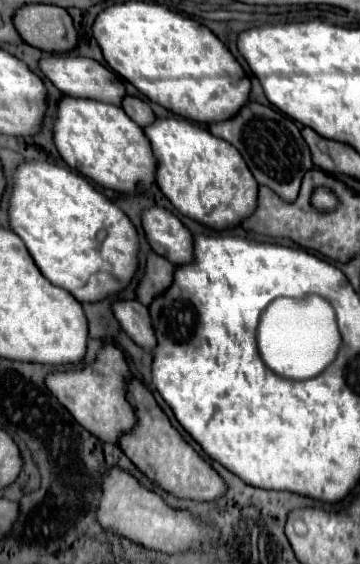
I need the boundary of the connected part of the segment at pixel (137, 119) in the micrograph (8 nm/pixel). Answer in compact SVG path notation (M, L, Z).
M126 95L124 101L122 101L122 109L126 111L126 115L128 115L134 123L138 123L138 125L142 125L142 127L148 125L148 123L154 119L154 113L152 113L150 105L148 105L146 101L138 99L138 97Z

